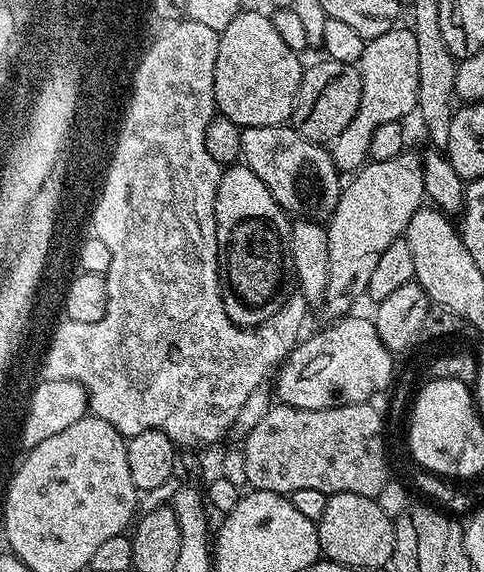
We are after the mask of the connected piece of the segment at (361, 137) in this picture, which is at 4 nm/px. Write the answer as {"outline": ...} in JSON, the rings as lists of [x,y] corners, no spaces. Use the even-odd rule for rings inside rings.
{"outline":[[[394,26],[390,32],[379,34],[373,40],[368,41],[359,61],[361,69],[361,101],[357,112],[351,118],[351,122],[344,128],[337,139],[332,141],[331,153],[335,166],[342,173],[353,174],[358,171],[369,160],[369,146],[371,134],[387,122],[404,121],[404,116],[414,115],[417,107],[417,95],[419,94],[419,73],[418,73],[418,43],[412,27]]]}

